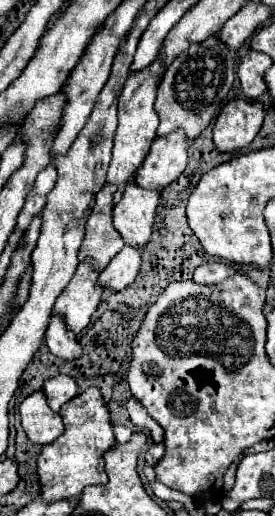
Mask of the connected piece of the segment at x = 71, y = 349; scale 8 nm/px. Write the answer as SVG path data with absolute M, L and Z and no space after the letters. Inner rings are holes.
M52 316L52 322L46 332L46 346L54 356L62 360L76 360L82 354L82 346L76 340L76 334L72 334L64 326L60 316Z

